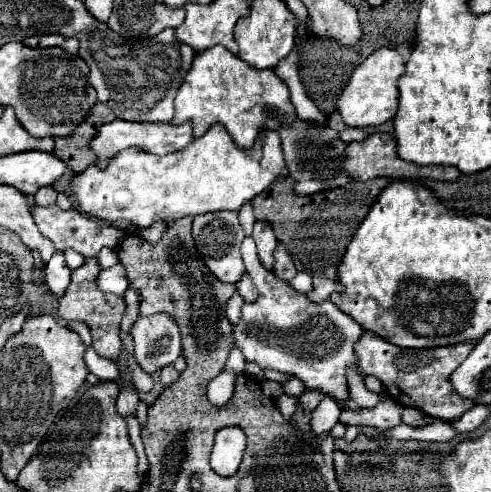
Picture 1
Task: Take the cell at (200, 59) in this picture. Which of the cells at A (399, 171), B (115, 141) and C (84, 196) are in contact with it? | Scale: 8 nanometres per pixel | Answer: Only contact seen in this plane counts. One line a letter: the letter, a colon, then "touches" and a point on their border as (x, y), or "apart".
A: touches (342, 164)
B: touches (183, 123)
C: touches (253, 141)

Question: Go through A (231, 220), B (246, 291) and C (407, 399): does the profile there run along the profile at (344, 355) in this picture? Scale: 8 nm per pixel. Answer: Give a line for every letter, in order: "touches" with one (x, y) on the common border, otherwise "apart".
A: touches (241, 255)
B: touches (255, 288)
C: touches (355, 351)

